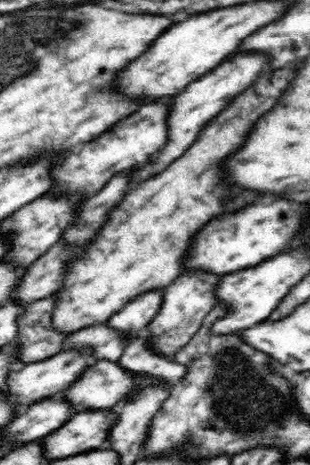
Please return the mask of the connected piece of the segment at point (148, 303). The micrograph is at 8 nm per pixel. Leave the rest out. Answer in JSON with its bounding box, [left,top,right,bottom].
[106,289,163,338]

